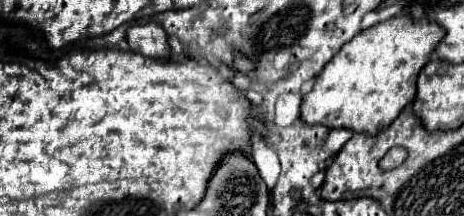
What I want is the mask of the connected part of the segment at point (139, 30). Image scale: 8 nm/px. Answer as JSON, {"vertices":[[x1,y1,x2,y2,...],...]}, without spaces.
{"vertices":[[157,23,131,27,127,31,127,43,129,43,131,51,141,53,145,57,163,57,163,59,167,59,171,55,167,33]]}

